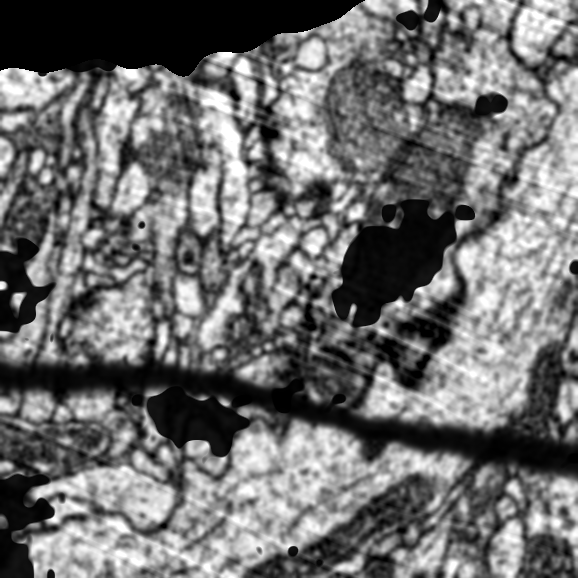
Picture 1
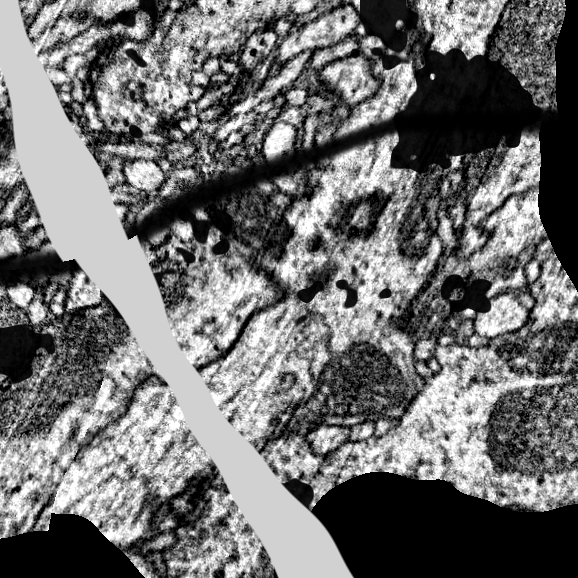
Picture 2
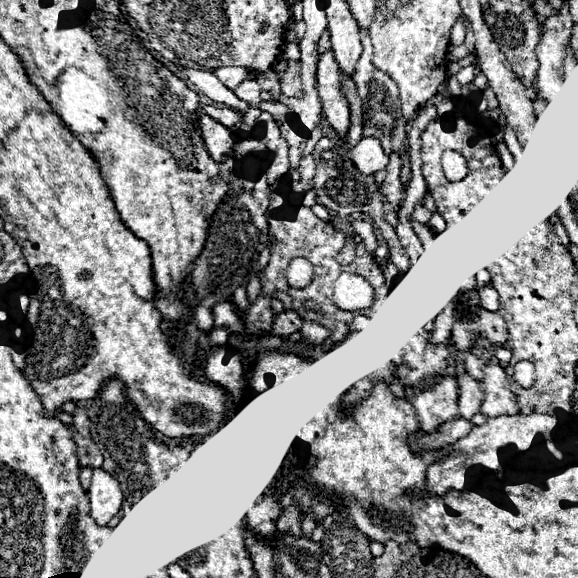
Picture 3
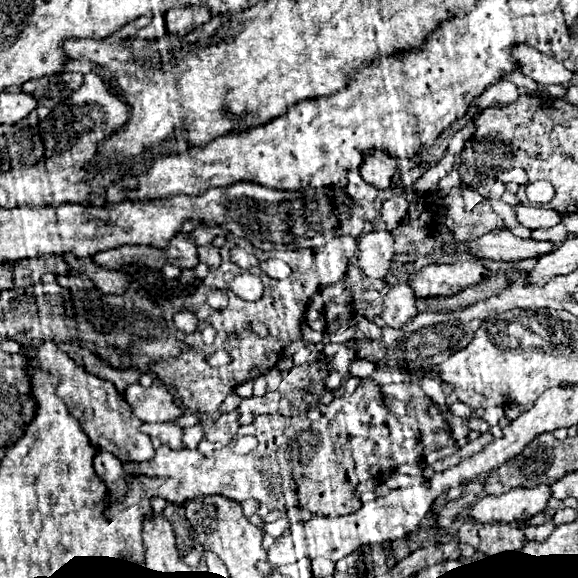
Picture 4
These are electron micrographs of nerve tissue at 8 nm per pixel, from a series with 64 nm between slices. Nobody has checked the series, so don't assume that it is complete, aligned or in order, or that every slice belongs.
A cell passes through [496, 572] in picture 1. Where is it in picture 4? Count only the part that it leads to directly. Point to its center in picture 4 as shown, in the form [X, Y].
[8, 107]

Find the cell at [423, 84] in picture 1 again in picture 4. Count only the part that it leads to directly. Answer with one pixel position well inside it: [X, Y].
[502, 92]

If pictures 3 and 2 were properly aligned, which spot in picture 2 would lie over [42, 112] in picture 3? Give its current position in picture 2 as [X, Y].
[114, 433]

